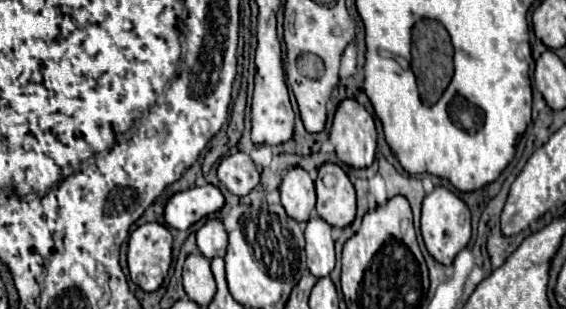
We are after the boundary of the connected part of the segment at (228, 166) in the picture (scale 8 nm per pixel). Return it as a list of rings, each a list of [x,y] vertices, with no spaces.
[[[243,152],[223,158],[217,168],[217,176],[221,184],[235,196],[247,196],[259,184],[259,170]]]

